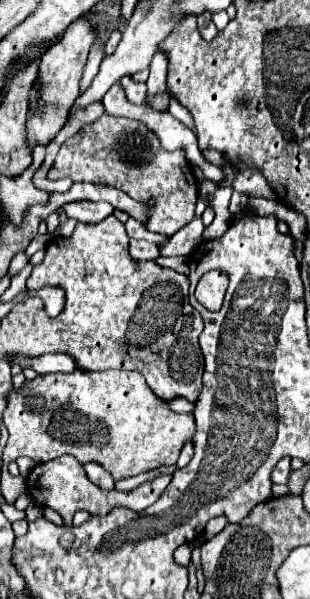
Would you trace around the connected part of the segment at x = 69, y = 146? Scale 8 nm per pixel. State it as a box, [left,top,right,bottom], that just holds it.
[47,113,199,237]

